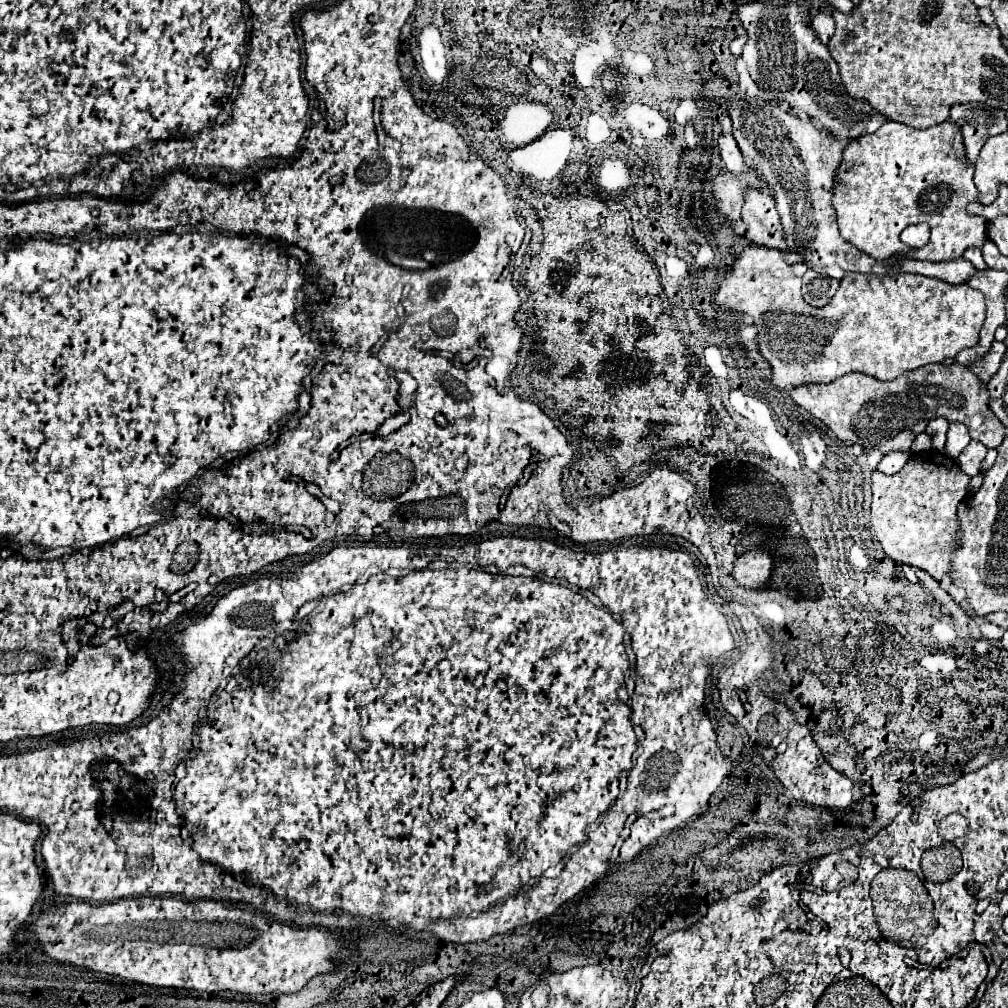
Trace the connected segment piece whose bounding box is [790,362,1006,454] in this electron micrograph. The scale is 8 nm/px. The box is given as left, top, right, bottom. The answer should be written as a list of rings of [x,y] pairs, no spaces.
[[[926,364],[906,372],[890,382],[872,380],[860,372],[846,374],[828,384],[806,384],[794,388],[790,398],[824,422],[838,438],[860,444],[866,450],[906,452],[914,438],[924,432],[930,418],[942,416],[948,422],[962,422],[970,430],[970,438],[982,442],[986,448],[998,448],[1006,438],[1004,424],[990,410],[990,394],[986,384],[960,364]]]

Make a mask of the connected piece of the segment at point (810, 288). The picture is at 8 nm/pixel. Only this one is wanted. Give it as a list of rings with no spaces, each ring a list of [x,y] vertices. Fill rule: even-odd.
[[[808,270],[804,274],[802,296],[810,306],[816,306],[816,308],[826,306],[836,294],[836,290],[838,290],[838,280],[828,278],[826,274],[820,274],[816,270]]]

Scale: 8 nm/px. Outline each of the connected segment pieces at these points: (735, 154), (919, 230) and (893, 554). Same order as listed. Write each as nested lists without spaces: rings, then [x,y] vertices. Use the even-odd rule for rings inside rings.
[[[730,130],[722,132],[718,138],[718,148],[720,148],[720,156],[724,160],[724,168],[728,172],[740,172],[740,168],[744,168],[744,158],[736,146],[736,140],[732,136]]]
[[[916,224],[916,226],[908,226],[902,231],[900,240],[908,246],[908,248],[921,248],[929,242],[930,228],[928,224]]]
[[[912,452],[904,468],[892,476],[886,476],[878,470],[872,474],[872,536],[876,536],[876,544],[884,550],[884,556],[890,556],[896,564],[908,564],[928,572],[936,582],[950,578],[950,554],[958,544],[960,526],[956,518],[958,504],[966,496],[966,488],[970,484],[970,476],[960,472],[960,466],[954,458],[948,458],[936,452]]]

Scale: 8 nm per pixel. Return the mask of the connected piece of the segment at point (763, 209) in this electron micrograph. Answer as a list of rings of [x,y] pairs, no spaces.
[[[748,192],[748,200],[744,204],[744,222],[748,224],[748,240],[752,244],[788,252],[790,246],[784,238],[784,228],[780,224],[780,216],[776,212],[776,204],[764,192]]]

